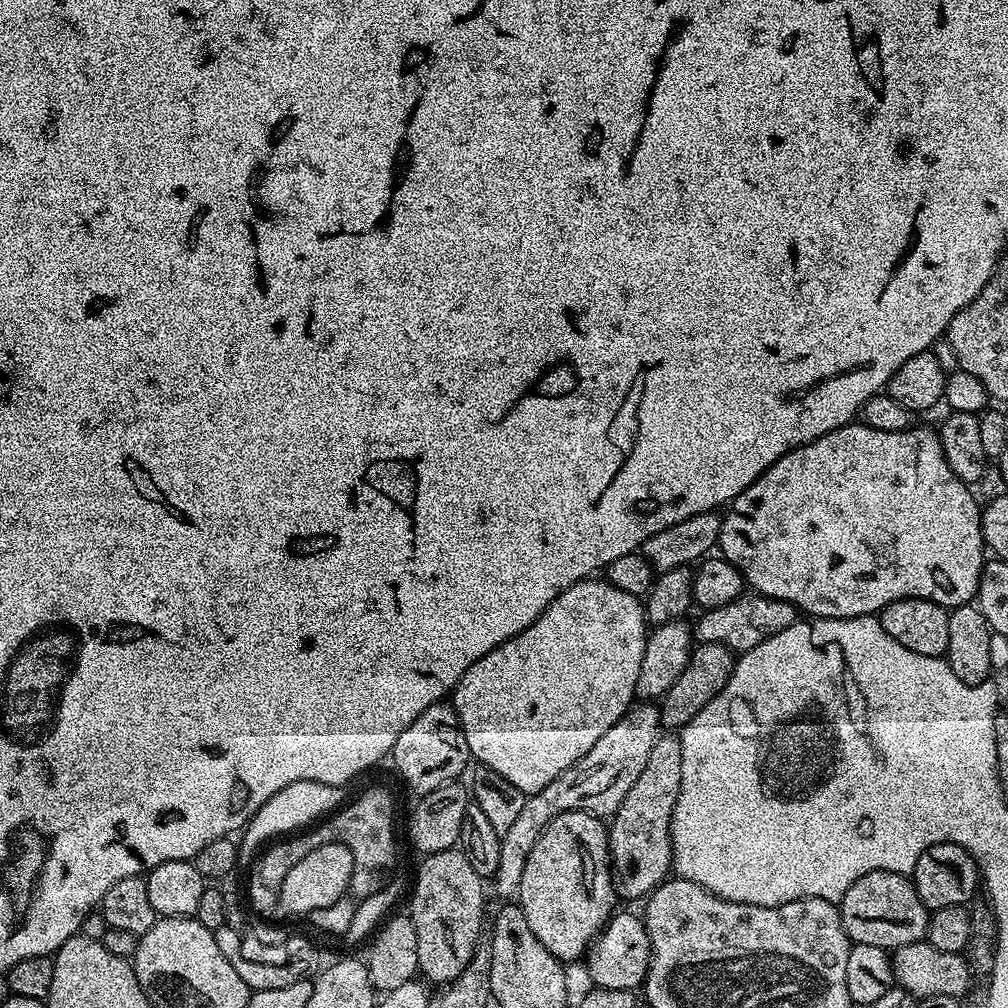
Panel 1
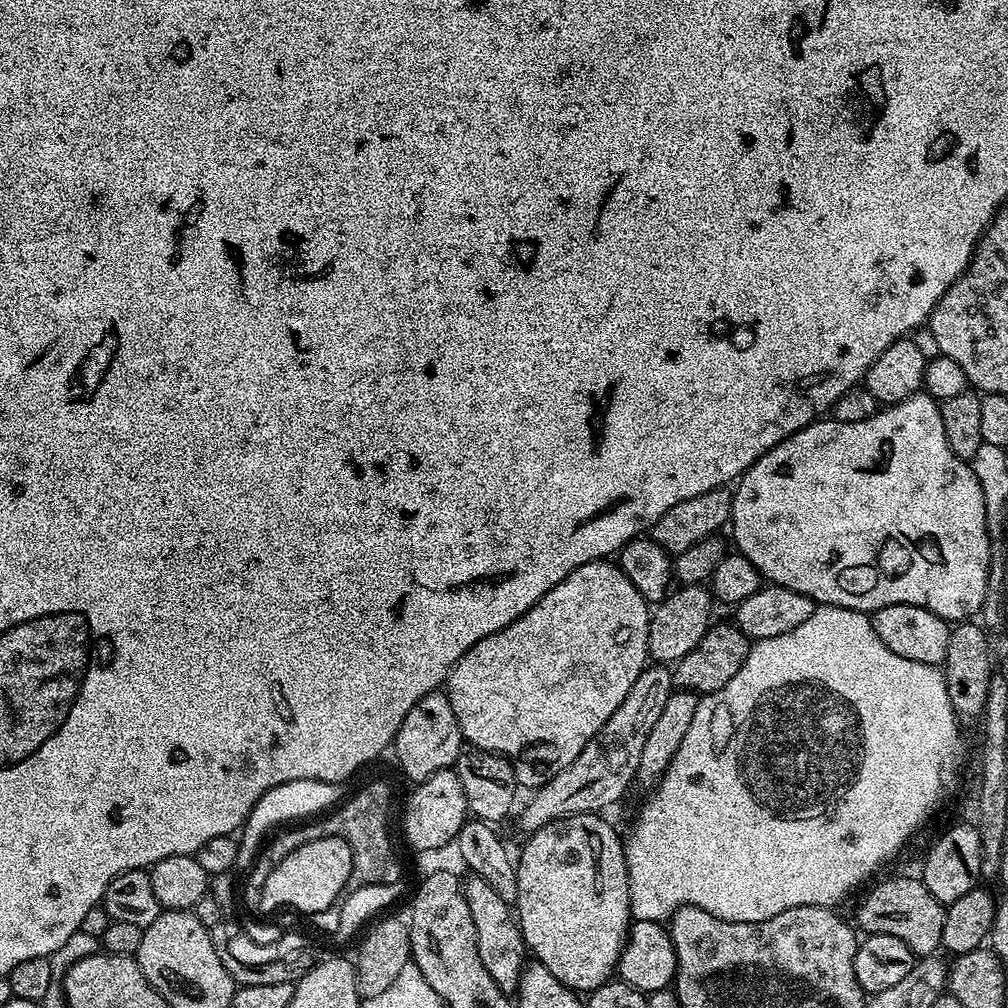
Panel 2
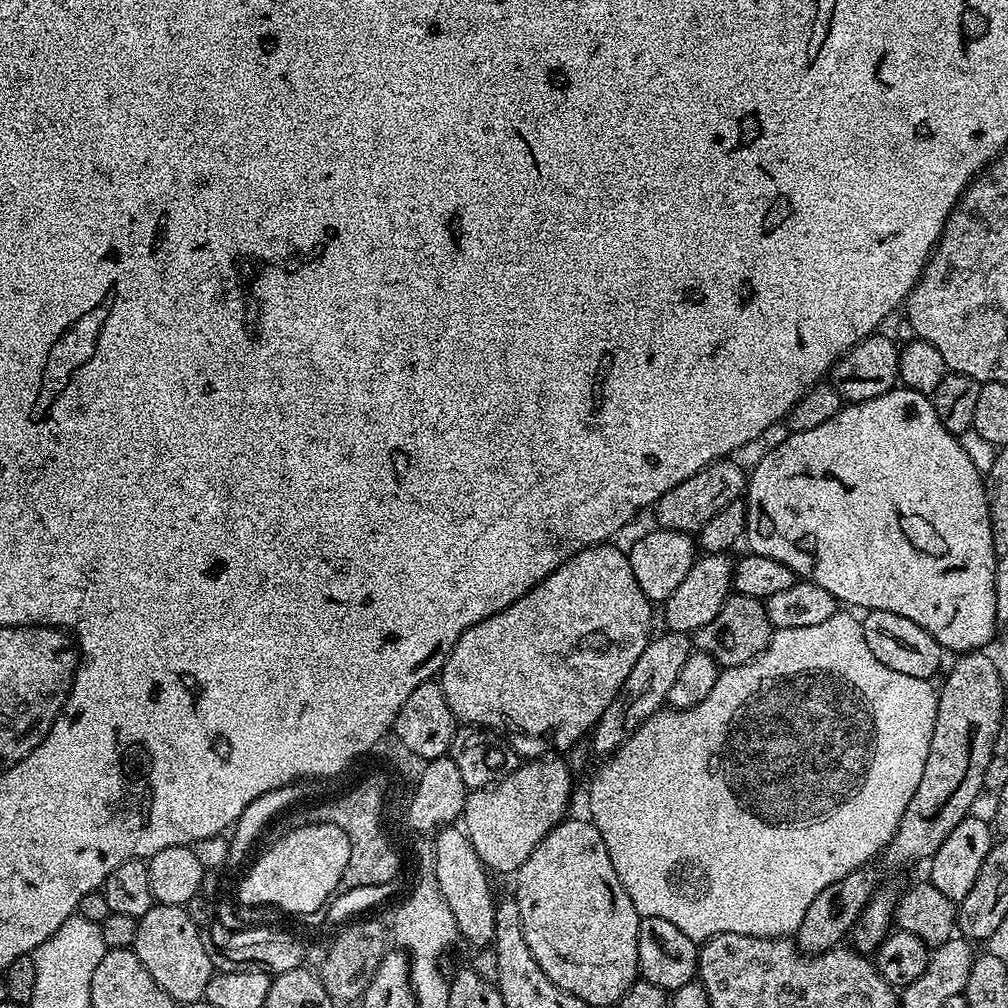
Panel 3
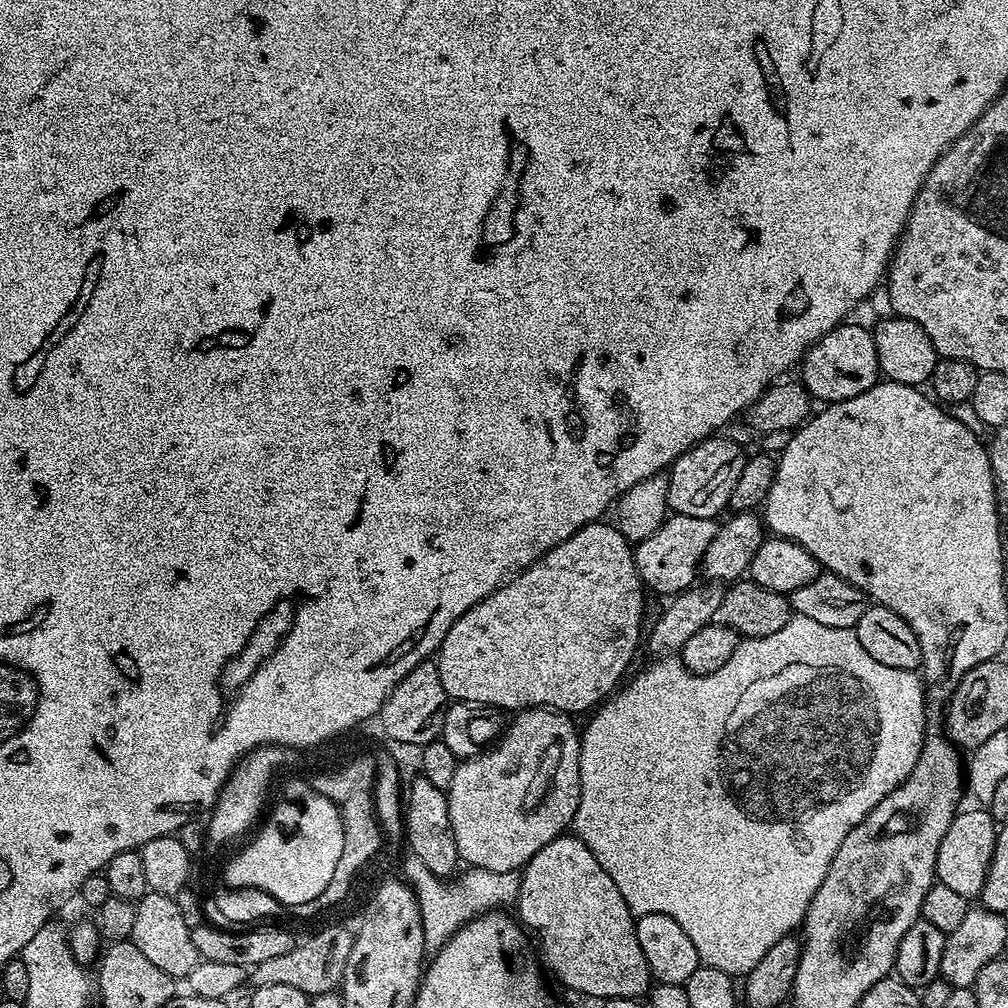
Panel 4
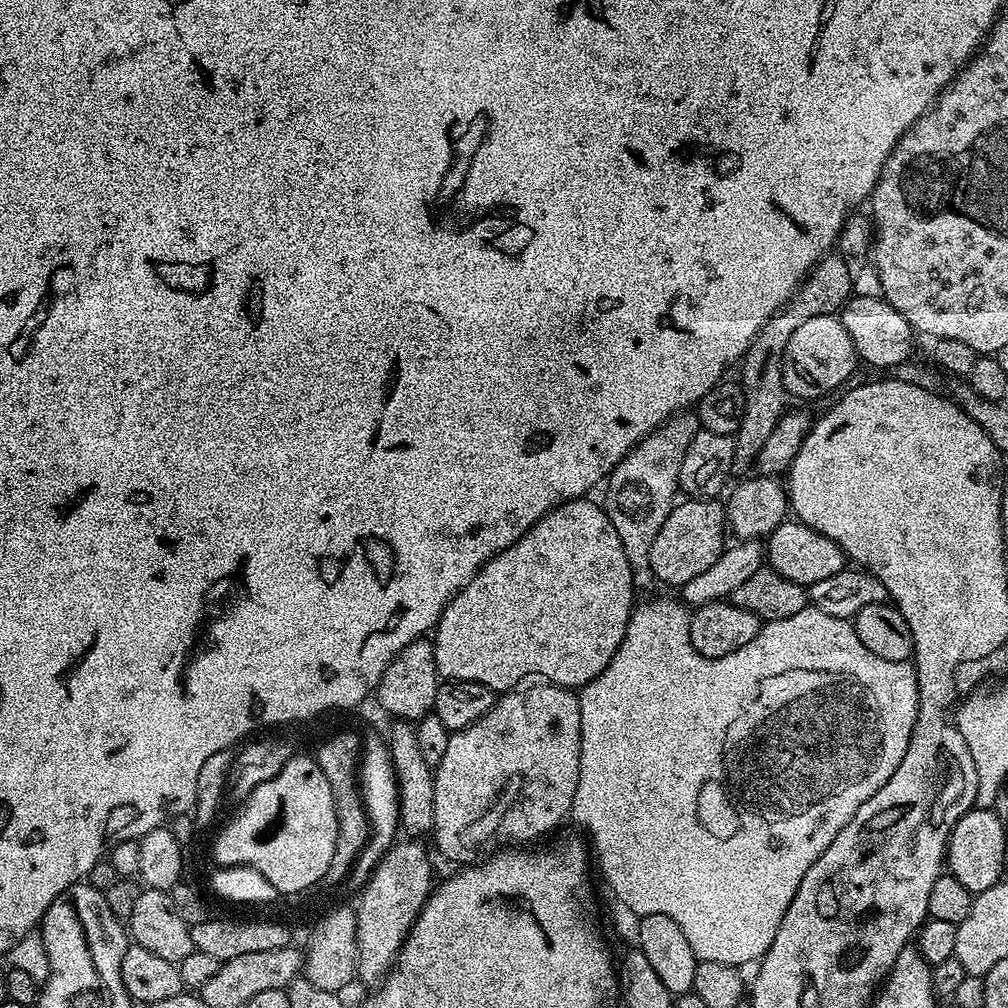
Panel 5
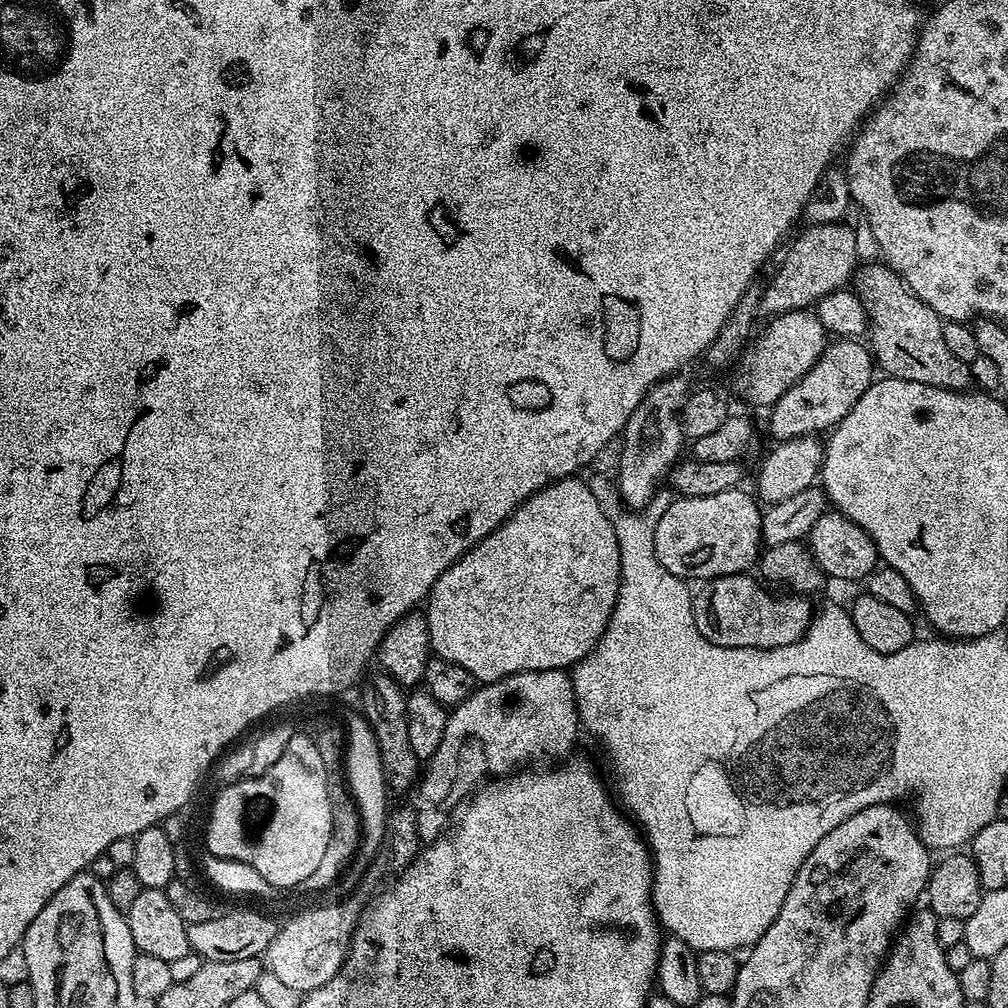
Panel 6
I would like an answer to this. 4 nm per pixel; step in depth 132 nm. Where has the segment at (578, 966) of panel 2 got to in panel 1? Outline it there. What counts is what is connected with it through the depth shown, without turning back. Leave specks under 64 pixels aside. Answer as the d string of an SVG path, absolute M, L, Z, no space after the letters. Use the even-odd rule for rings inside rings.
M563 812L550 821L542 830L538 842L534 842L534 850L530 850L524 863L518 903L526 914L526 922L530 922L530 930L534 930L534 938L538 938L538 942L542 942L550 954L562 962L576 960L580 955L581 959L613 915L617 907L615 904L618 904L605 821L588 812Z

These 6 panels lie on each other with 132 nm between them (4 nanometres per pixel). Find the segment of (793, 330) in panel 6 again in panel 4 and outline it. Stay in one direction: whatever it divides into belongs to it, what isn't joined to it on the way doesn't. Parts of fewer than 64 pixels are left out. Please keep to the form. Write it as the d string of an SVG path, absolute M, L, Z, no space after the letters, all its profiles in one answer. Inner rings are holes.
M845 322L830 330L812 345L804 354L804 359L798 365L799 379L802 381L808 395L820 402L835 402L854 398L866 390L870 390L881 379L878 350L869 329L860 324Z

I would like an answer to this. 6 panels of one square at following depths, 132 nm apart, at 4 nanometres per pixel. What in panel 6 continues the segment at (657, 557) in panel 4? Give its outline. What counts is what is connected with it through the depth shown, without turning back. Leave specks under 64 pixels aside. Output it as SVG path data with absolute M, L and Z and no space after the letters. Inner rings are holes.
M737 486L722 490L722 494L680 496L673 499L662 518L658 518L658 526L654 530L654 554L658 554L658 562L662 562L662 566L666 566L670 574L685 582L707 582L720 576L747 573L751 569L748 567L757 563L762 552L762 508L751 491L743 492L742 489L743 487Z

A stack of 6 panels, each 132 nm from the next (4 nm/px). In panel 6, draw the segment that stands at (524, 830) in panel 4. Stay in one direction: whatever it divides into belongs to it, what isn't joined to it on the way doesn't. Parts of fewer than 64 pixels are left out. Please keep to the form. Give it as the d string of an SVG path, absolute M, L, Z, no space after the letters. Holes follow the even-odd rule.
M565 669L515 672L493 683L479 685L470 698L464 699L449 711L442 741L427 761L417 785L414 807L418 814L421 843L432 843L443 835L454 808L458 808L484 781L509 775L516 769L531 765L528 763L534 760L567 757L576 742L578 730L578 701L572 677Z

